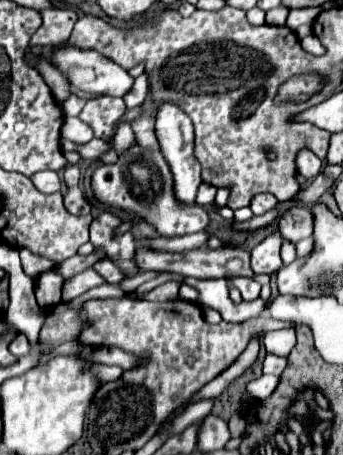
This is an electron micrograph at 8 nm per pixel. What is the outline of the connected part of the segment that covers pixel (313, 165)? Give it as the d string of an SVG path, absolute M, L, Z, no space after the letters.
M304 148L296 156L296 168L298 168L298 174L302 174L304 178L314 178L322 168L322 160Z

